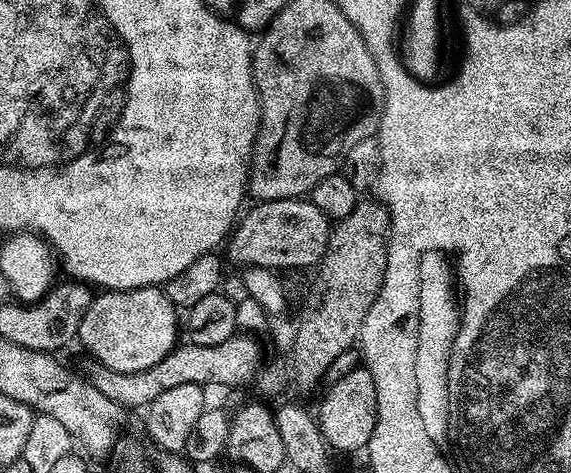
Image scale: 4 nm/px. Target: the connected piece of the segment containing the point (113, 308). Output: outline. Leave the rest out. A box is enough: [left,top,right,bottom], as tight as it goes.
[78,286,178,375]

